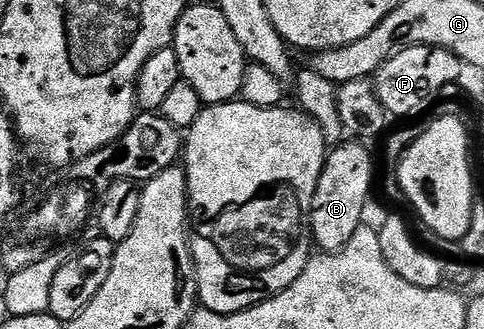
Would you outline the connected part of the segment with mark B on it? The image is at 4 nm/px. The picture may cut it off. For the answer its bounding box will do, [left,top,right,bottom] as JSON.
[310,139,374,253]

